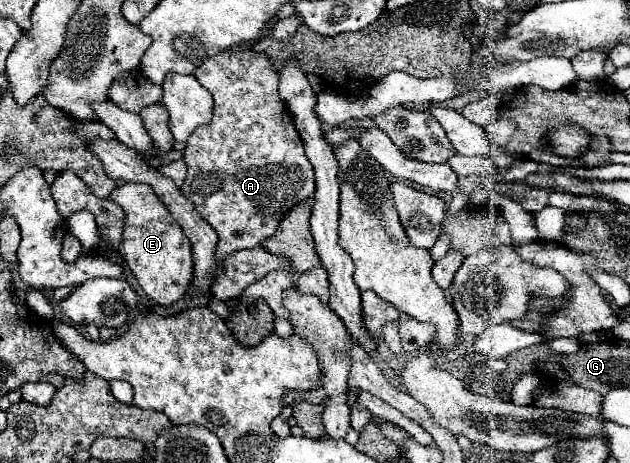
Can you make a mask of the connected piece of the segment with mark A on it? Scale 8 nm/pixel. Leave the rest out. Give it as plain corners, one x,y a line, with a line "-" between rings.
244,48
224,50
202,62
194,76
214,98
214,118
210,126
198,128
188,138
188,146
184,150
188,172
180,190
184,198
194,204
194,210
198,210
198,214
218,232
220,242
214,270
214,276
218,276
222,273
222,260
228,254
242,248
262,246
262,242
278,230
280,220
292,206
314,196
314,170
304,154
296,126
278,96
278,74
274,72
268,56

